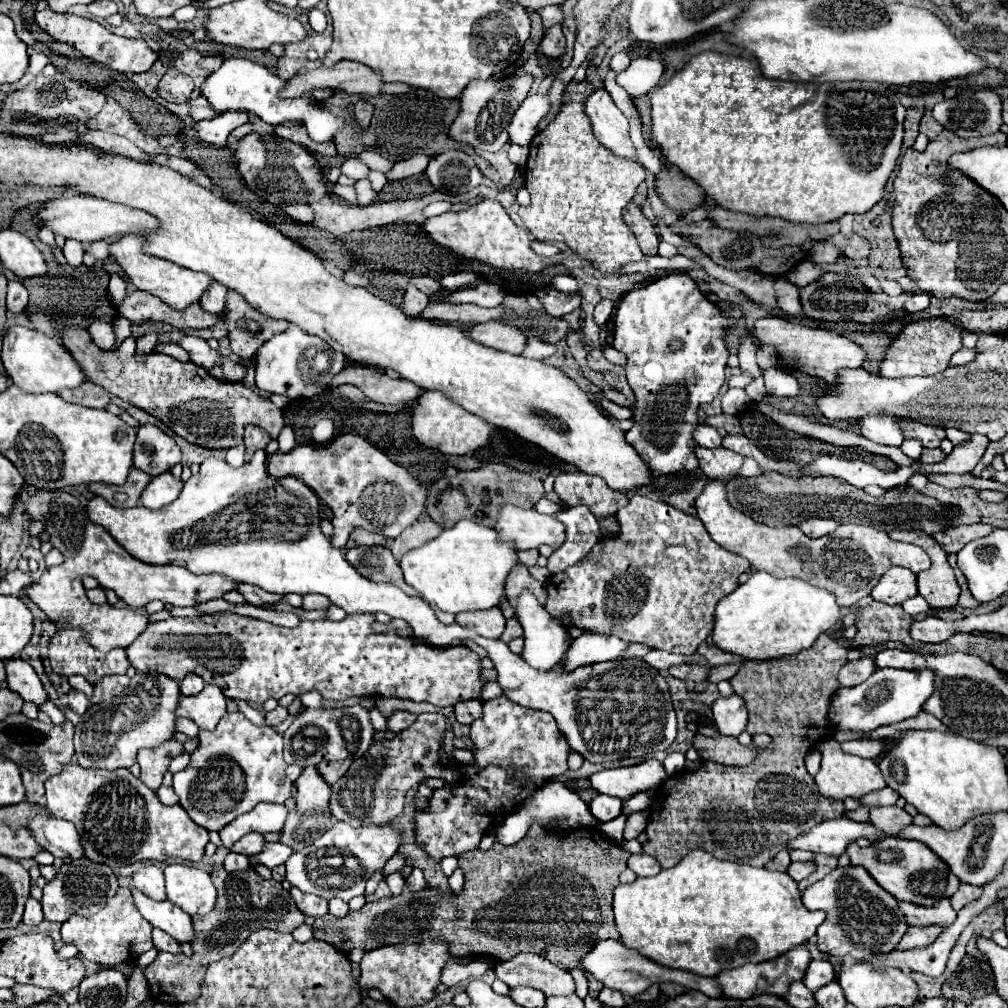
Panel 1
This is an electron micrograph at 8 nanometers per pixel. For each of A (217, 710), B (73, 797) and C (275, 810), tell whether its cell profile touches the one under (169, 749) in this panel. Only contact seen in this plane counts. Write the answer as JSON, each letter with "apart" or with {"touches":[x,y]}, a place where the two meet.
{"A":"apart","B":{"touches":[145,784]},"C":"apart"}

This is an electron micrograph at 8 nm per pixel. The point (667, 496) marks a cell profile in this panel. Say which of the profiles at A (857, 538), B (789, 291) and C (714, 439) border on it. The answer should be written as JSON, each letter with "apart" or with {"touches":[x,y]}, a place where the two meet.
{"A":{"touches":[697,498]},"B":"apart","C":"apart"}

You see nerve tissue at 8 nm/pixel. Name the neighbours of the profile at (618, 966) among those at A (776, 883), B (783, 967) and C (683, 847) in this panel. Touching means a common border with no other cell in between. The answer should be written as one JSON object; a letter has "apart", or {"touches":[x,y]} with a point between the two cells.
{"A":{"touches":[662,964]},"B":{"touches":[720,985]},"C":"apart"}

